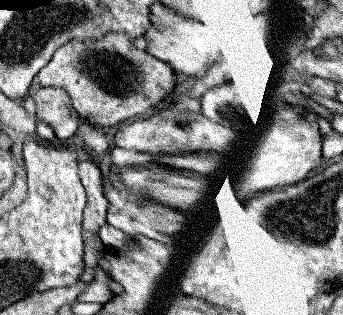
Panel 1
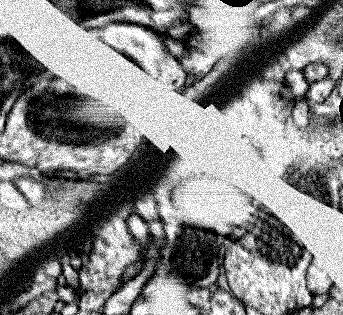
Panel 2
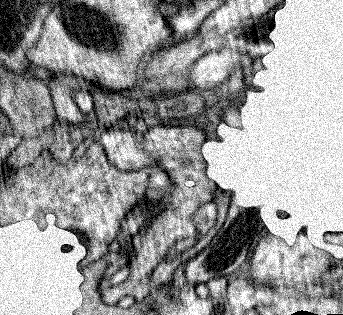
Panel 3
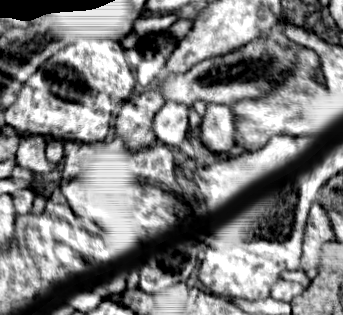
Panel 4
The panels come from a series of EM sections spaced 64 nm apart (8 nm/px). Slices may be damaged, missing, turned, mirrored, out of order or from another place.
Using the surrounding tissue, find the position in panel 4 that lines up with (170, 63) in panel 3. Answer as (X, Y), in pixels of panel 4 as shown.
(143, 112)

